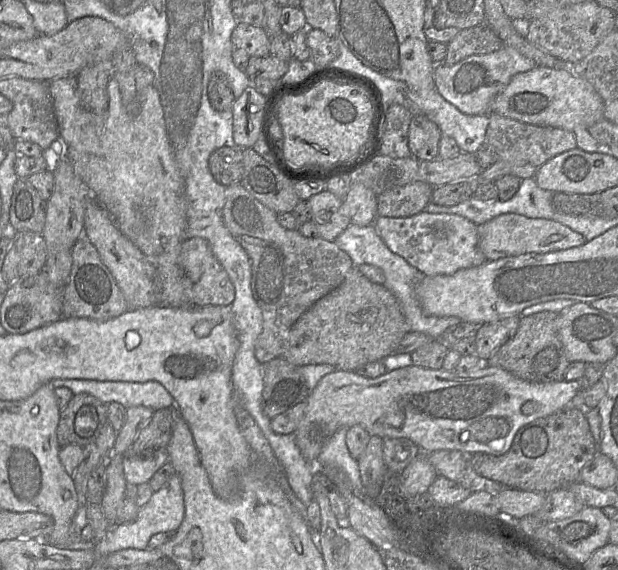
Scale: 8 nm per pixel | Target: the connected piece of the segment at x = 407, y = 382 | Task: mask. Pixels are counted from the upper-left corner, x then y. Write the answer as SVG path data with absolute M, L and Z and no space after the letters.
M485 364L466 373L412 365L386 372L378 378L366 378L355 371L337 370L321 378L317 386L309 392L304 417L294 433L302 455L315 465L317 457L335 432L342 427L355 425L363 427L371 436L407 438L425 454L439 450L458 450L471 454L501 456L510 449L515 435L523 426L570 406L580 390L581 379L531 383L504 369Z

